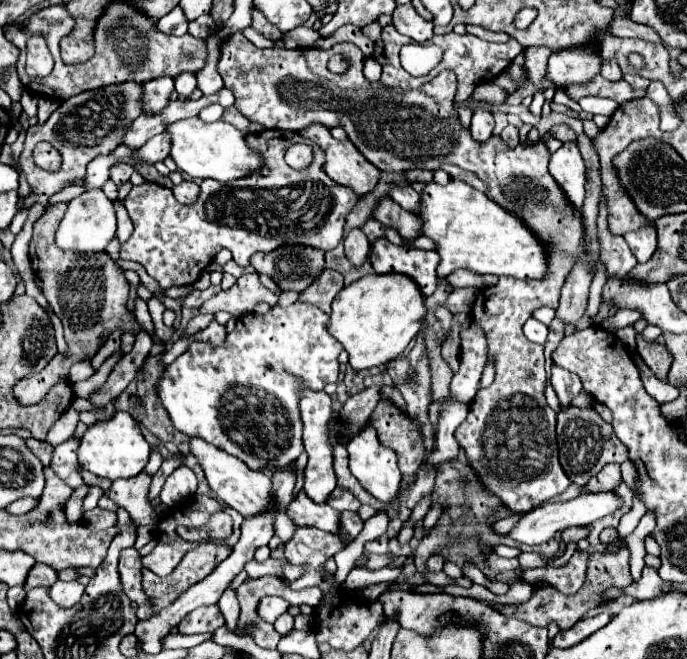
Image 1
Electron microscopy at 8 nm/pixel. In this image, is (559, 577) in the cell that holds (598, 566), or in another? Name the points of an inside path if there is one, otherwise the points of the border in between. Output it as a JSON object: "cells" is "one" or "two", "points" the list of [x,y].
{"cells":"two","points":[[550,585],[554,586],[557,590],[559,590],[560,593],[566,595],[576,594],[581,589],[581,586],[585,584],[589,551]]}

